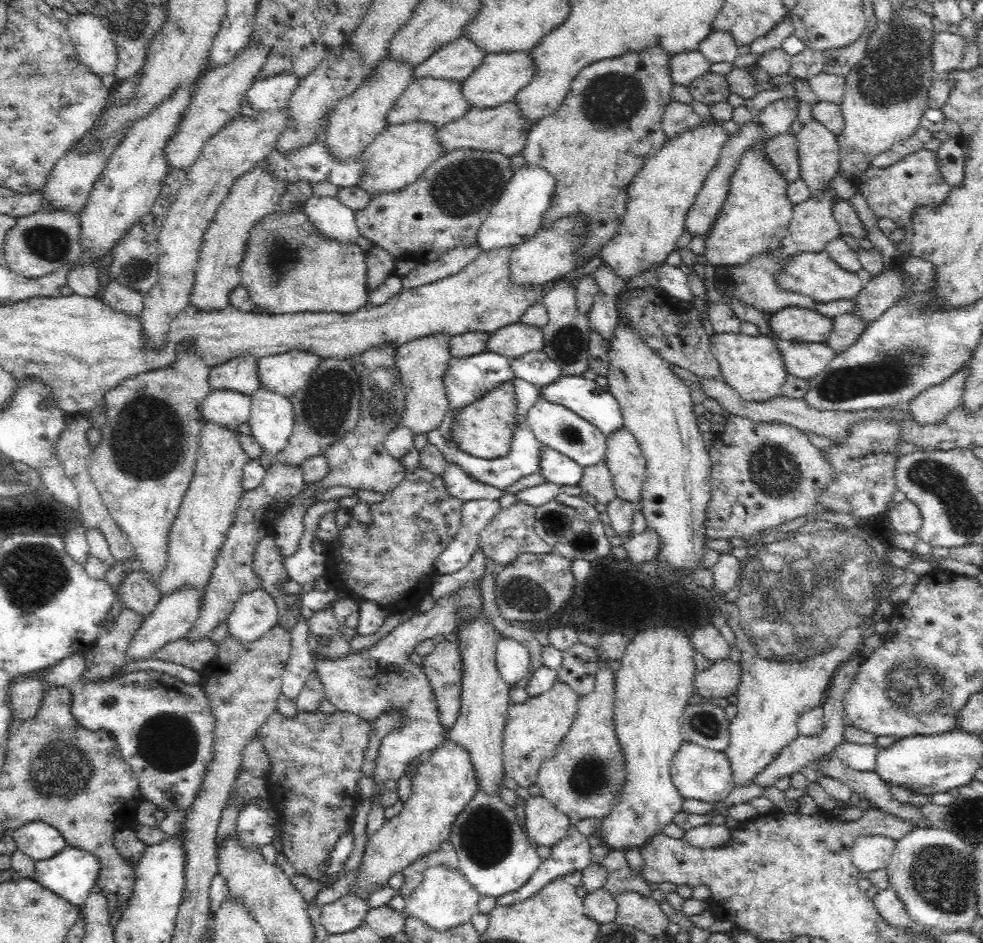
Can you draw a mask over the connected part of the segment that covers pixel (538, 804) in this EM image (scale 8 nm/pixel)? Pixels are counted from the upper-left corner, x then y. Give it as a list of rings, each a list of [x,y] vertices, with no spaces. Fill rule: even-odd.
[[[542,795],[525,801],[525,823],[528,836],[538,846],[554,846],[566,834],[570,819],[563,811],[558,811]]]

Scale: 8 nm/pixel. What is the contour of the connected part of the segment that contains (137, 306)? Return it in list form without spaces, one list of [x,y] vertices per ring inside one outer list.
[[[116,280],[108,283],[103,295],[103,303],[125,315],[139,316],[142,310],[143,293],[124,286]]]

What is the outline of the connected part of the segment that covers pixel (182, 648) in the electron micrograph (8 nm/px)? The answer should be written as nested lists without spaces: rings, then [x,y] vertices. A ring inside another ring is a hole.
[[[202,638],[200,642],[196,643],[190,643],[187,640],[170,642],[157,651],[153,658],[168,660],[168,662],[182,664],[182,666],[203,672],[216,655],[215,644],[209,638]]]

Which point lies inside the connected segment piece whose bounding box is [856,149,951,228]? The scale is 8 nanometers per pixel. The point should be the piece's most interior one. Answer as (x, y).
(895, 192)

